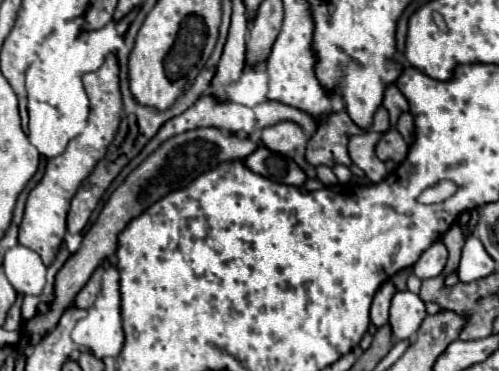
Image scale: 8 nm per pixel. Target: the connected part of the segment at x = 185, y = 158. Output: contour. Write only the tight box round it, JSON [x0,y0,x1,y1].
[24,128,260,336]

